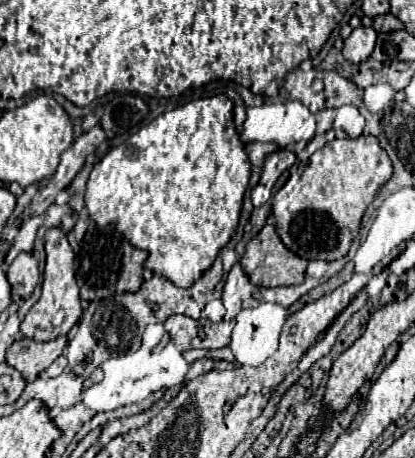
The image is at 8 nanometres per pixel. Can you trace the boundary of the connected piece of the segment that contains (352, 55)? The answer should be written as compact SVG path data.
M359 27L353 29L353 33L345 39L343 45L343 57L355 65L367 61L375 49L377 43L377 33L373 27Z

